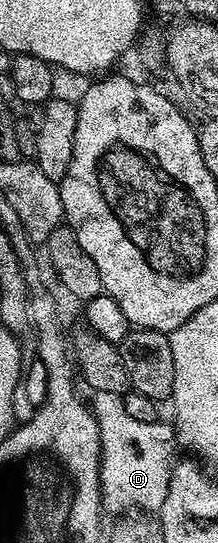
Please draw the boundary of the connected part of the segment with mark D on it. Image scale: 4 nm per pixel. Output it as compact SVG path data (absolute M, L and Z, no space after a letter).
M96 391L93 392L92 398L94 400L89 400L88 406L94 412L102 438L102 471L103 480L106 482L106 503L110 504L110 508L123 508L127 513L135 509L139 512L157 513L164 505L164 497L168 497L170 476L176 462L175 428L161 421L153 423L136 421L136 417L128 413L125 398L117 391Z

